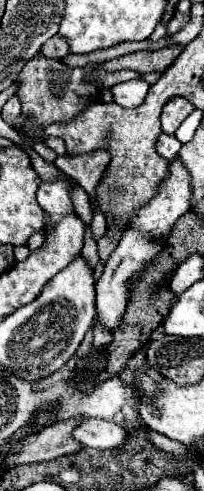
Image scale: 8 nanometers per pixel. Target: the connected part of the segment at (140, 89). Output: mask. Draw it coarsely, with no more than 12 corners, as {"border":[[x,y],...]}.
{"border":[[134,78],[112,88],[114,102],[136,108],[148,94],[148,84]]}

